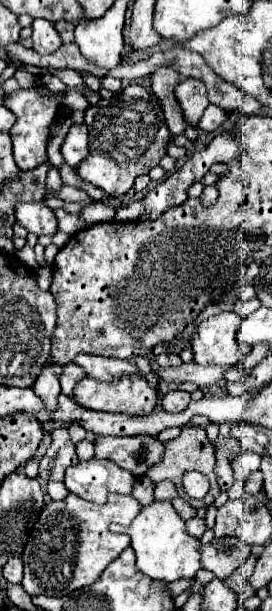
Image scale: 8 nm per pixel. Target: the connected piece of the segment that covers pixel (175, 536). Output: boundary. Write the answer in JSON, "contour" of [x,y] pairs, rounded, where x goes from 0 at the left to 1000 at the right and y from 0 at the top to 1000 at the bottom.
{"contour":[[[563,822],[555,828],[526,828],[511,845],[474,861],[408,858],[408,867],[460,871],[482,877],[482,897],[504,910],[504,930],[555,949],[710,949],[717,939],[746,930],[724,900],[739,887],[688,874],[680,851],[643,838],[643,831],[621,822]]]}

